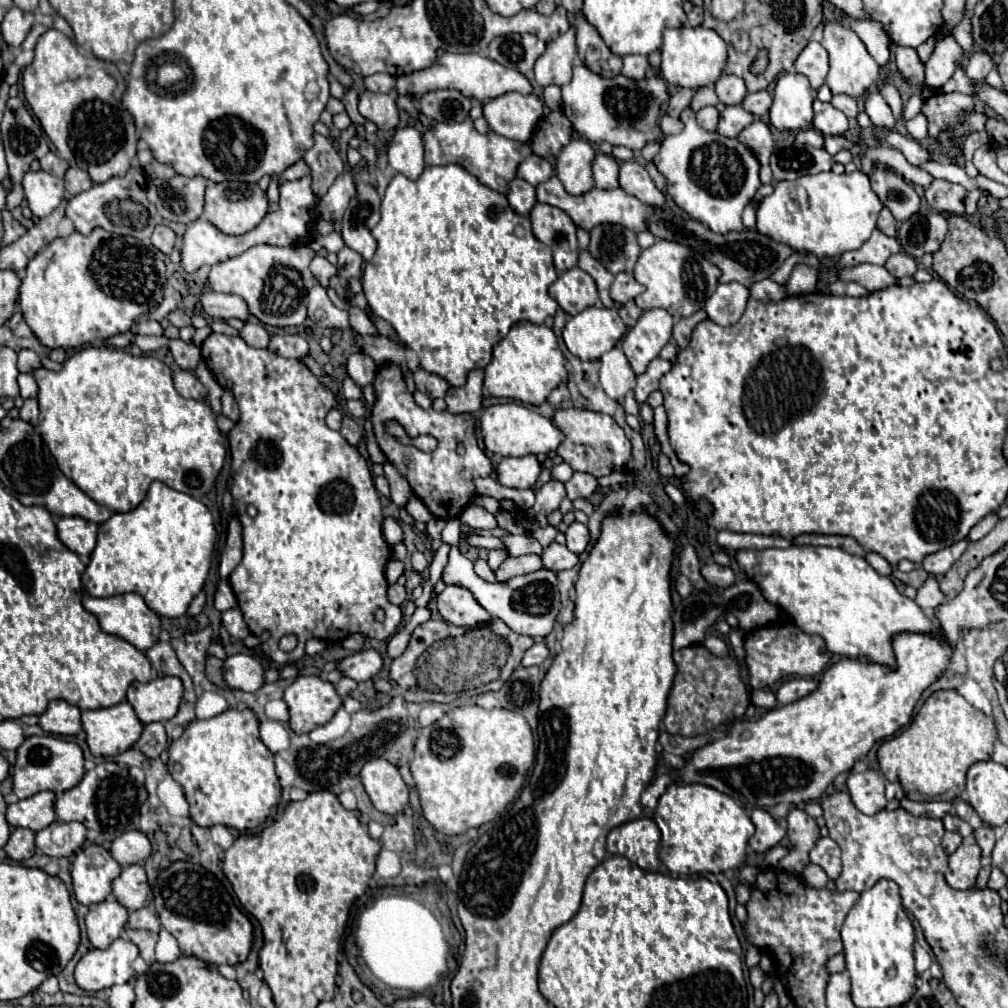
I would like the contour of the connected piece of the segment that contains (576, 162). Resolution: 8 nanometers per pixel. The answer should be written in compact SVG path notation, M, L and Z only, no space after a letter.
M573 139L557 157L557 177L565 191L571 195L583 195L595 187L591 163L595 149L585 139Z

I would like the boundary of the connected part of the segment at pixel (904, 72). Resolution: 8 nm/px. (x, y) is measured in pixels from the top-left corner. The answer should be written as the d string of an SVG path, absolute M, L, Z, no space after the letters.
M891 45L891 51L895 55L897 69L903 81L909 85L921 85L925 79L925 71L923 71L925 65L921 63L917 51L911 47L897 47L897 45Z

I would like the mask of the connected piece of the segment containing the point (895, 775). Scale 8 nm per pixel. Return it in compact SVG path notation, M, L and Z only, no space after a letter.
M955 689L935 691L919 709L913 723L893 739L881 743L877 757L879 769L887 777L887 781L899 781L905 789L905 795L911 801L931 801L943 799L953 801L965 789L965 773L977 761L989 761L993 755L993 743L997 741L997 729L993 719L989 719L983 711L977 711L971 703L965 701Z

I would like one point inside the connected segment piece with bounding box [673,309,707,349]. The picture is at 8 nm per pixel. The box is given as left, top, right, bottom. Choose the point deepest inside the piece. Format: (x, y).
(682, 331)

